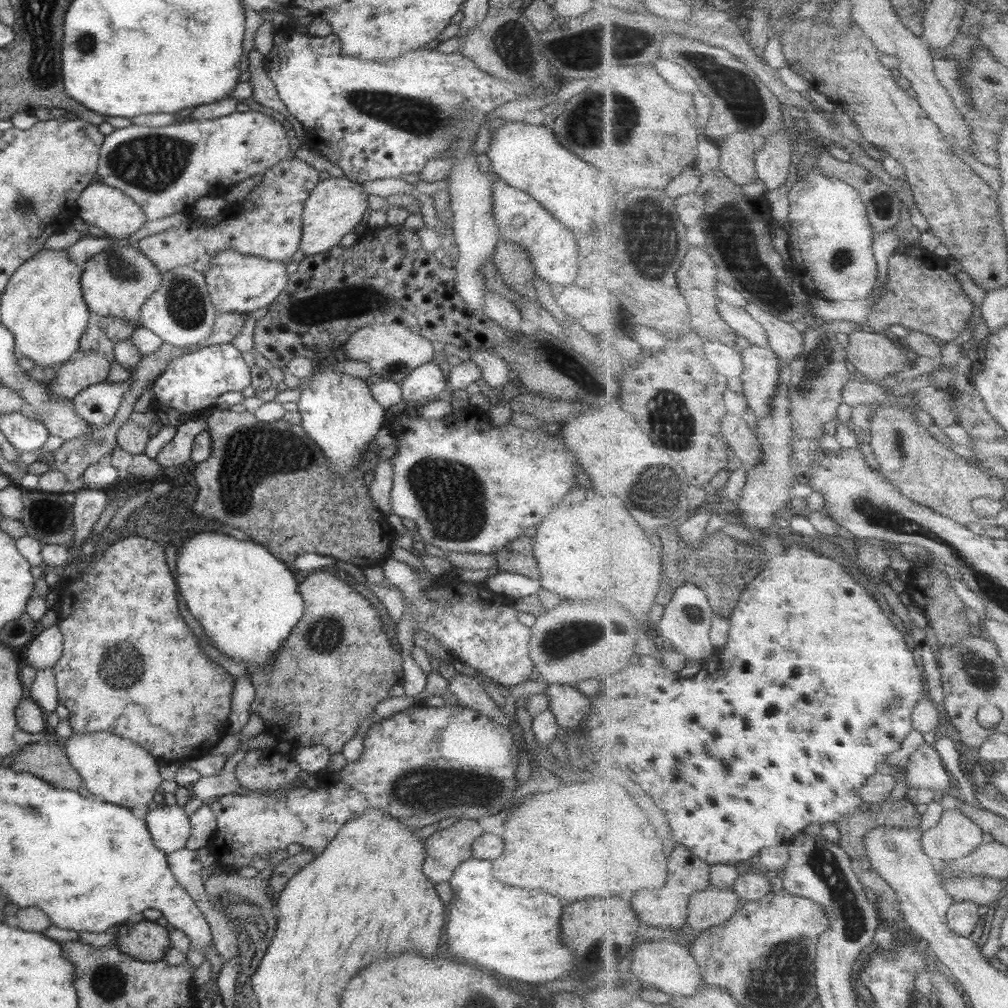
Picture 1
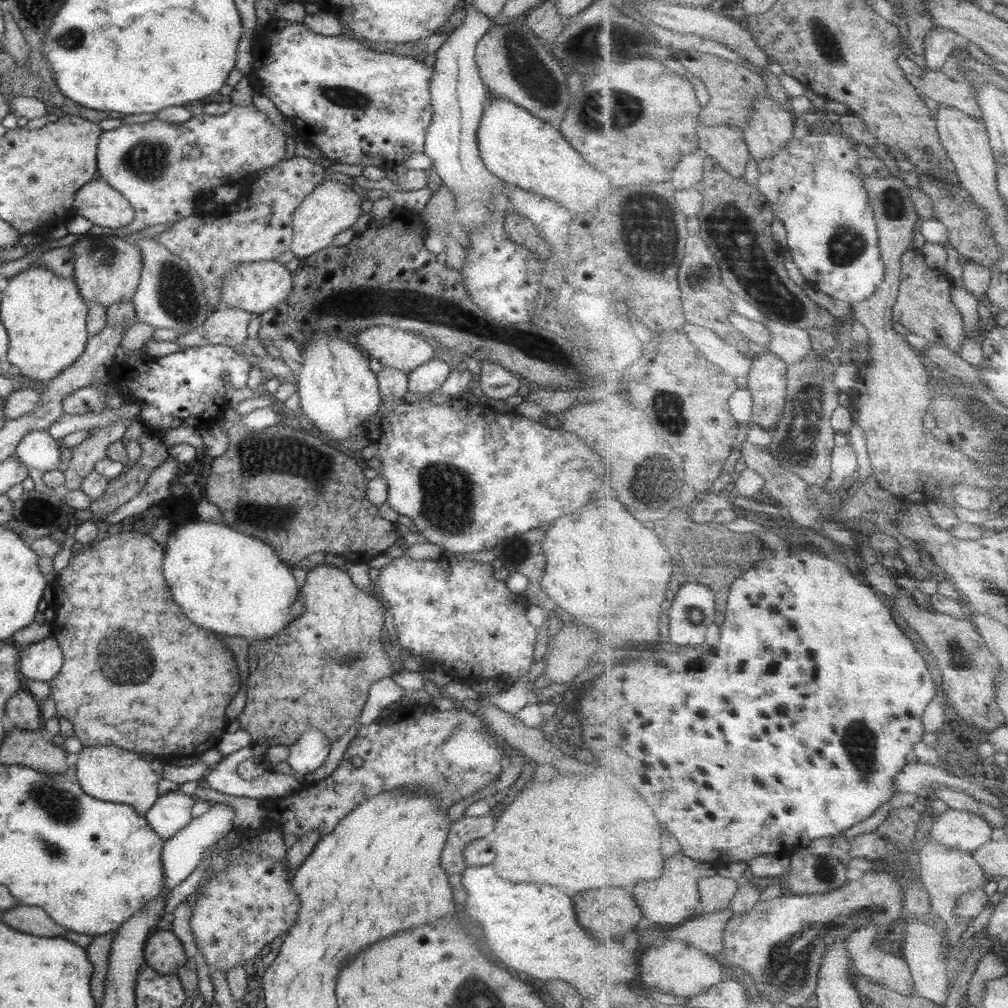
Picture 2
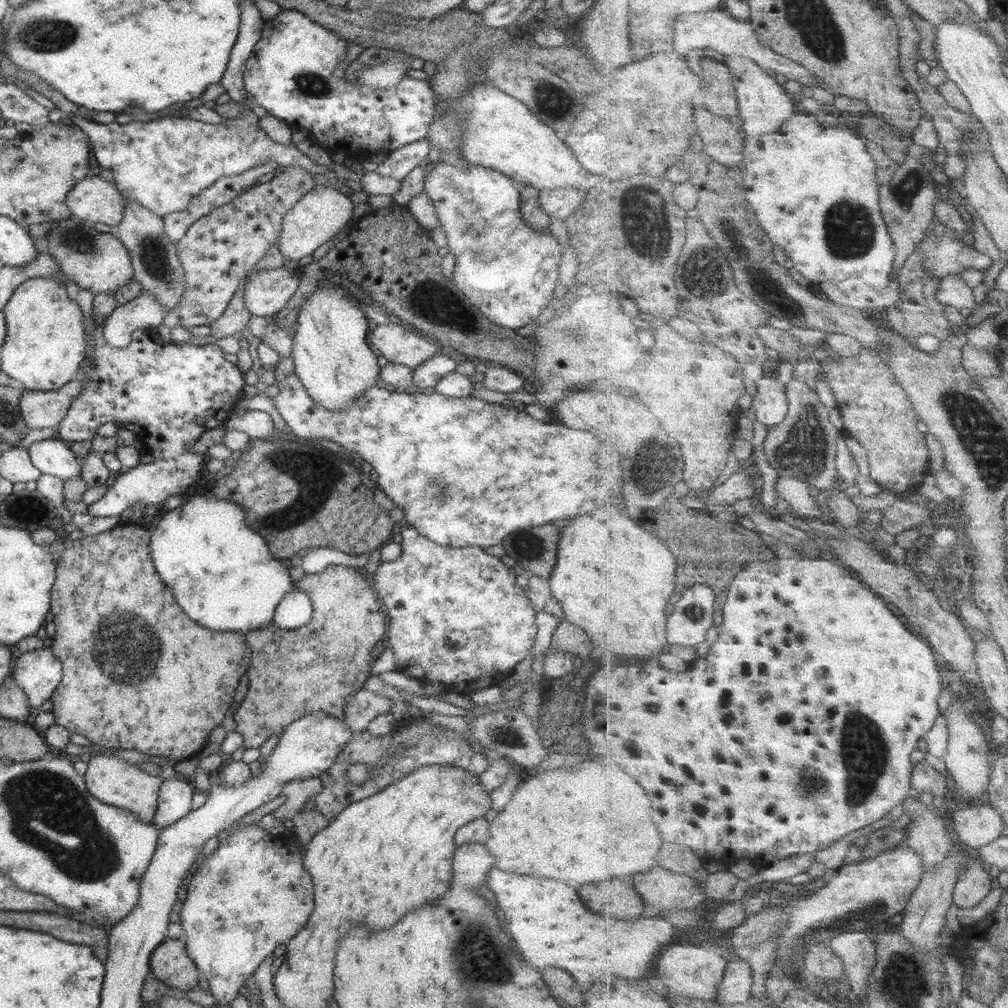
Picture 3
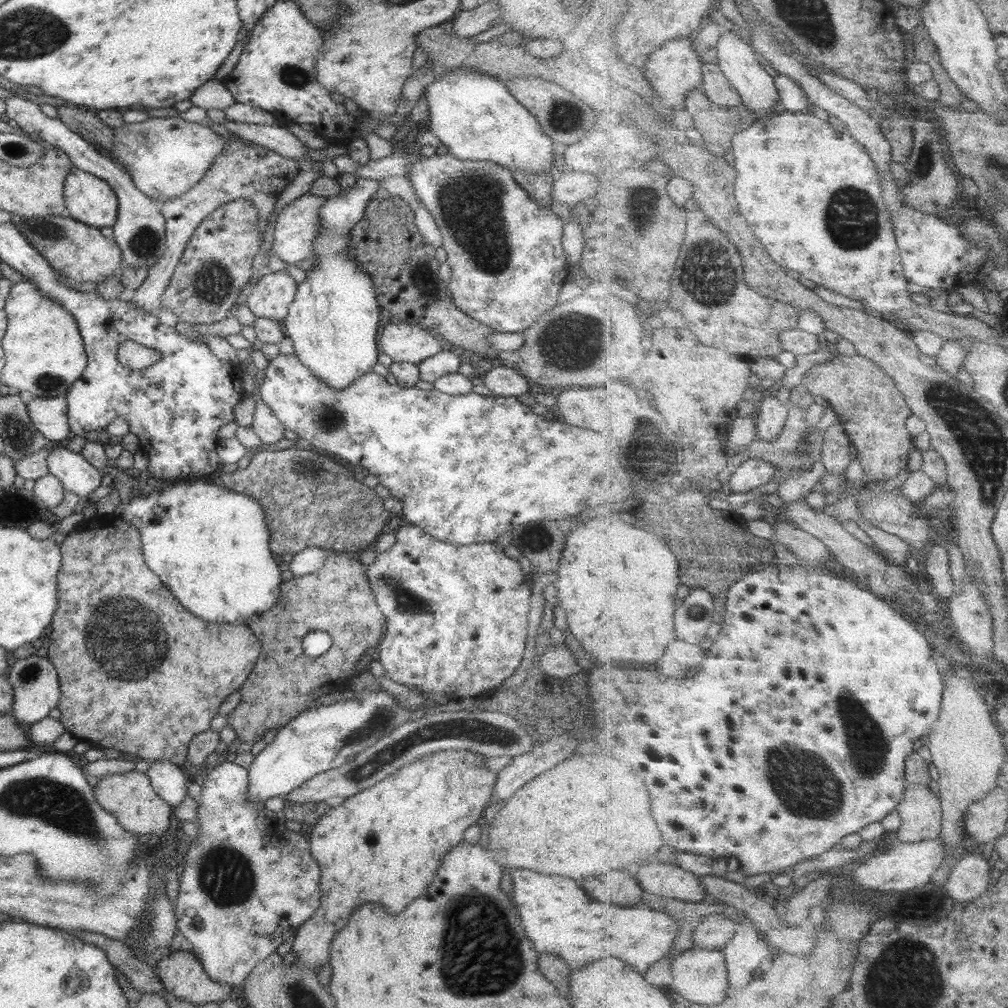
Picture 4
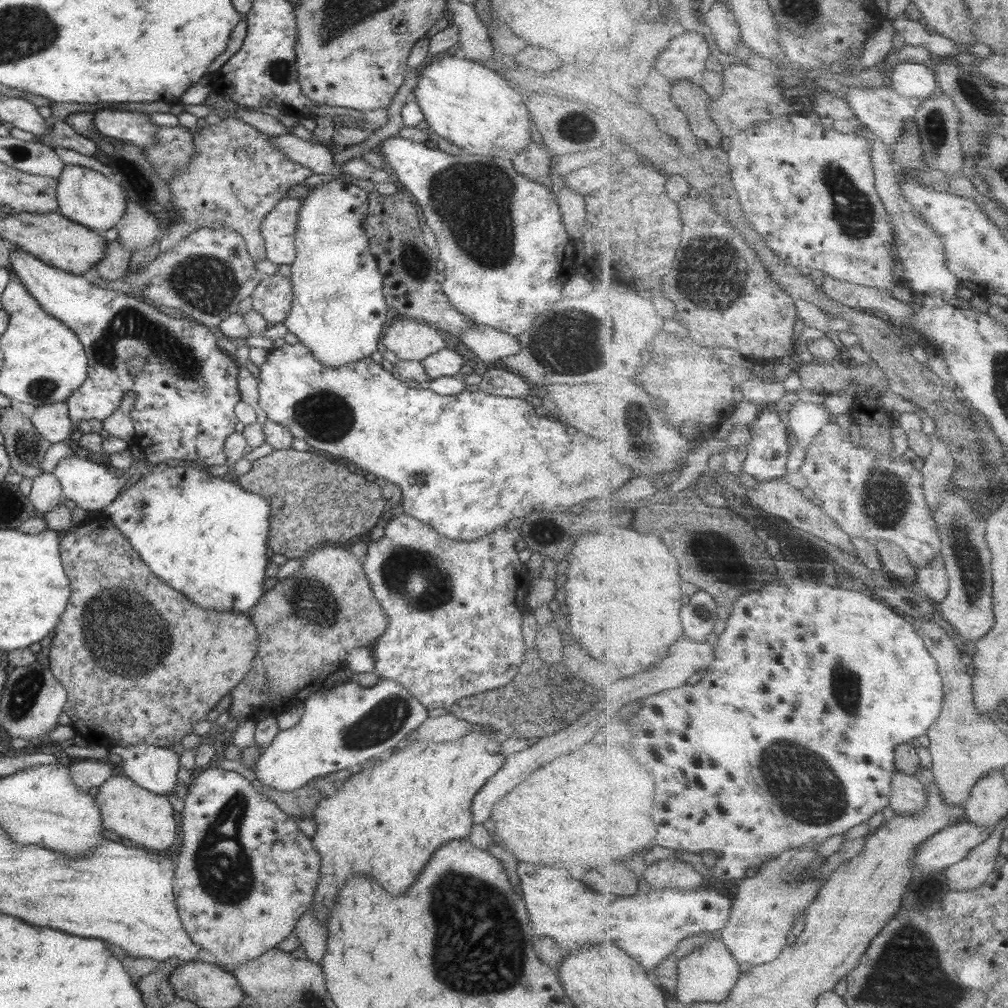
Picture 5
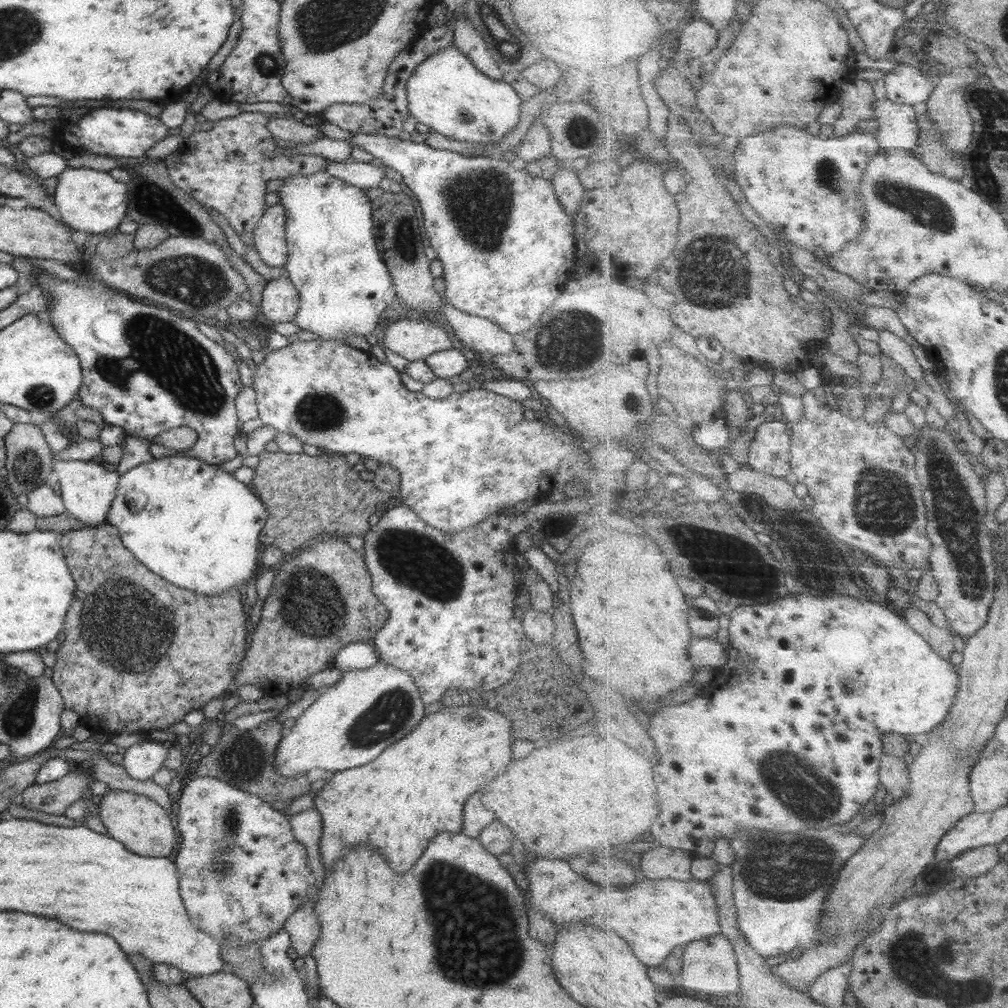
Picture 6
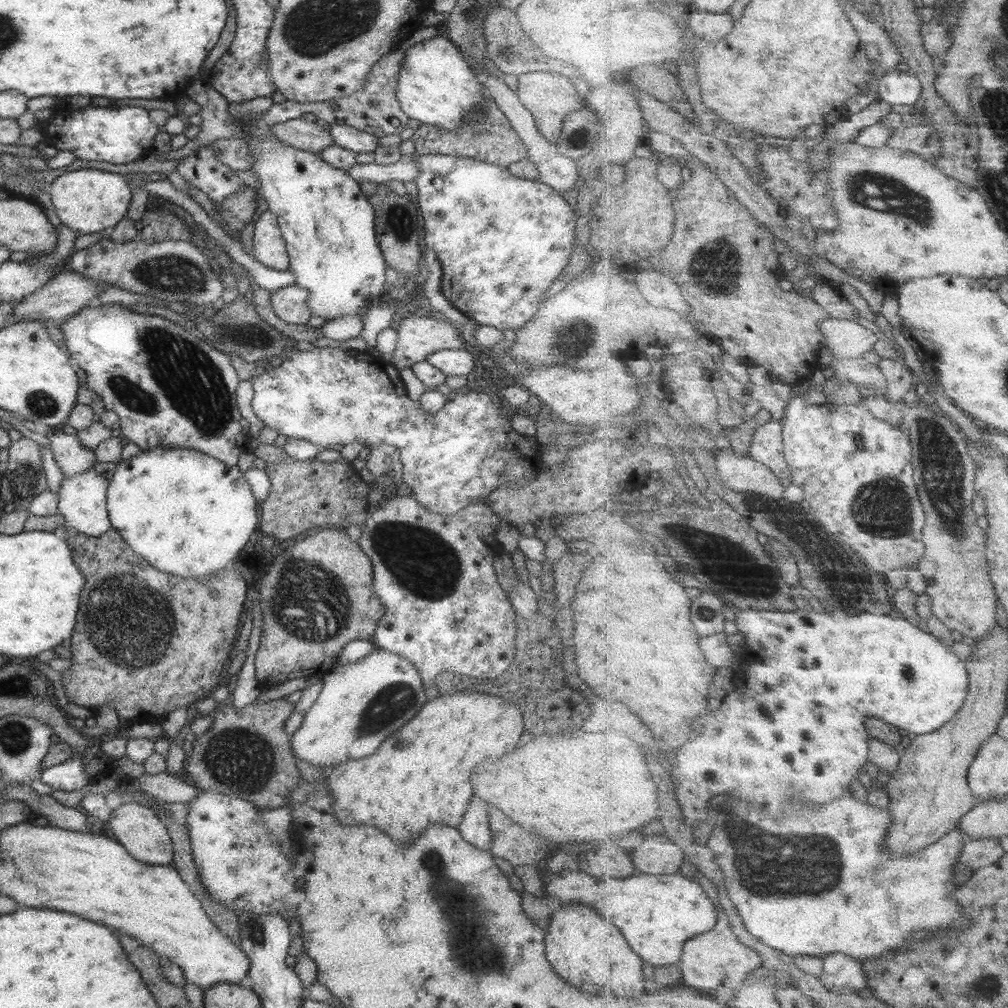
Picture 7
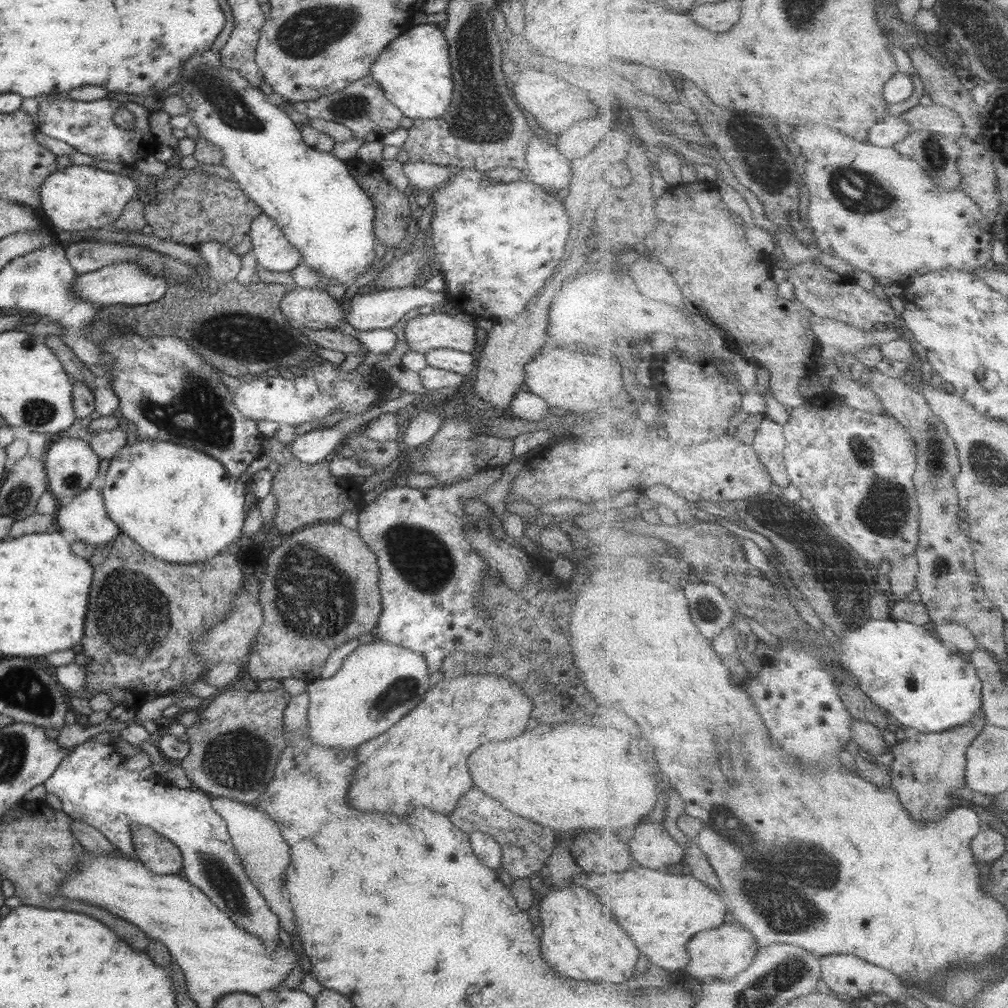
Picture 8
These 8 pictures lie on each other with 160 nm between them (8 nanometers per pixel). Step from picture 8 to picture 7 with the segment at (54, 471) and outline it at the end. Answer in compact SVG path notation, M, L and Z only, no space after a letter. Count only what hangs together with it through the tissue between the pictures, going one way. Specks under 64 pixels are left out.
M49 432L48 444L55 464L63 477L89 471L94 464L94 451L80 445L75 435Z

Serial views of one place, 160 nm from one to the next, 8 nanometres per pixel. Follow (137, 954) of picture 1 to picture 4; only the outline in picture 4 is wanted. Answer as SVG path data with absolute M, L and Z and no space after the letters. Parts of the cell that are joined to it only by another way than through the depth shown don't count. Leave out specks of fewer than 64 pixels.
M169 952L157 960L155 973L164 989L176 999L202 1006L206 1002L217 1002L231 992L228 984L211 980L199 961L189 952Z

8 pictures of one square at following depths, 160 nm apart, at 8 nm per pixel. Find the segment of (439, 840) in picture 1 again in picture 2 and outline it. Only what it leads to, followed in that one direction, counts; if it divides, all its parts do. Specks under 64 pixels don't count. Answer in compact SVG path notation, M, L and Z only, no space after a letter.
M490 815L465 817L453 821L448 828L443 850L440 852L440 865L445 874L460 874L466 867L463 849L469 841L486 838L493 828L494 818Z

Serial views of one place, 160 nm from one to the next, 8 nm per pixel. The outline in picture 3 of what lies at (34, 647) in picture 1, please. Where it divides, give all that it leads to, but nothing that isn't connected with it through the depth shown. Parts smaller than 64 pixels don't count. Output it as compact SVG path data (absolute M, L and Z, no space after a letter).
M48 645L21 654L10 675L25 694L27 708L35 709L41 708L41 704L49 700L61 681L61 676L62 666Z

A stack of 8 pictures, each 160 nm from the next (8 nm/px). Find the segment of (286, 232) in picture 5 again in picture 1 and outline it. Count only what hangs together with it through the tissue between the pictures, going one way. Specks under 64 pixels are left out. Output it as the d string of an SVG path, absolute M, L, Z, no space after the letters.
M345 177L323 179L313 188L301 212L301 238L299 250L304 254L325 252L339 245L339 240L361 222L367 210L367 194L358 183Z

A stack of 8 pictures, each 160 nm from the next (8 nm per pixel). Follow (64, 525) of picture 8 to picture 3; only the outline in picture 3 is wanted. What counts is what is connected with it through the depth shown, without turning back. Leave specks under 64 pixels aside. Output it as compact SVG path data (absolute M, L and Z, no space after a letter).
M43 439L32 442L27 449L31 465L41 475L56 476L66 481L80 476L81 462L77 462L73 452L57 439Z

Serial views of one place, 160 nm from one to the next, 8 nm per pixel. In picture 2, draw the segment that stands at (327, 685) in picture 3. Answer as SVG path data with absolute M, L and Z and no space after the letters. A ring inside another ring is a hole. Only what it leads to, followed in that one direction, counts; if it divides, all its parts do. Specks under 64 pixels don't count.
M314 564L317 568L309 570L306 573L305 581L303 586L299 589L298 596L302 600L302 611L298 614L298 617L291 621L283 630L280 630L277 634L264 638L263 640L254 640L249 644L249 652L247 652L247 664L249 664L249 682L245 687L247 699L243 710L236 717L239 724L239 729L245 730L249 736L251 736L251 746L265 745L270 747L273 745L291 746L299 735L305 731L305 729L317 729L321 732L321 735L325 735L331 743L341 739L345 736L345 733L349 731L352 724L356 721L358 716L361 714L363 705L365 704L370 686L377 680L388 678L390 674L395 674L395 671L390 670L390 661L387 654L382 651L382 643L379 640L381 638L381 629L383 628L383 602L378 598L376 601L373 597L369 596L369 593L365 593L353 585L351 579L347 575L344 568L337 568L327 564ZM357 652L365 652L367 656L361 658L361 672L359 674L349 674L349 658L351 656L357 656Z

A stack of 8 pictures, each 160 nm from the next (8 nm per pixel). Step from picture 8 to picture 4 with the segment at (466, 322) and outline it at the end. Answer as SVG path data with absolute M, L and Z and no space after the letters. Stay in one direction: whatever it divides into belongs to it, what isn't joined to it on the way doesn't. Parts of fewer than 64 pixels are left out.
M407 324L386 325L377 348L392 362L407 361L416 365L444 349L439 338Z

